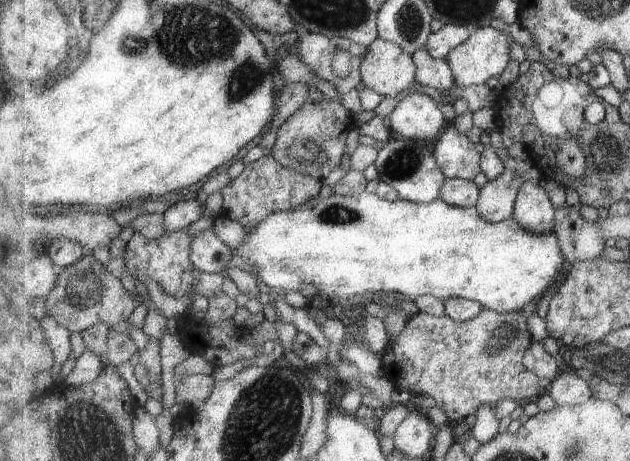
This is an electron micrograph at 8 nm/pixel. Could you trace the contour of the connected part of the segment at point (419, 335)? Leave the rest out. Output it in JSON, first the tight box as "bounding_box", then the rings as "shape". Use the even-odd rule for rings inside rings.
{"bounding_box":[382,307,543,423],"shape":[[[532,307],[524,308],[520,312],[501,313],[491,309],[483,312],[469,322],[457,322],[446,314],[435,316],[427,313],[417,313],[408,319],[401,336],[389,342],[388,350],[384,350],[382,363],[384,375],[395,383],[398,390],[405,390],[413,399],[420,394],[427,394],[443,409],[451,423],[465,421],[470,415],[485,404],[496,407],[502,400],[515,400],[519,404],[535,401],[539,392],[543,390],[541,380],[533,372],[522,365],[521,359],[525,350],[532,345],[529,332],[529,317]]]}

